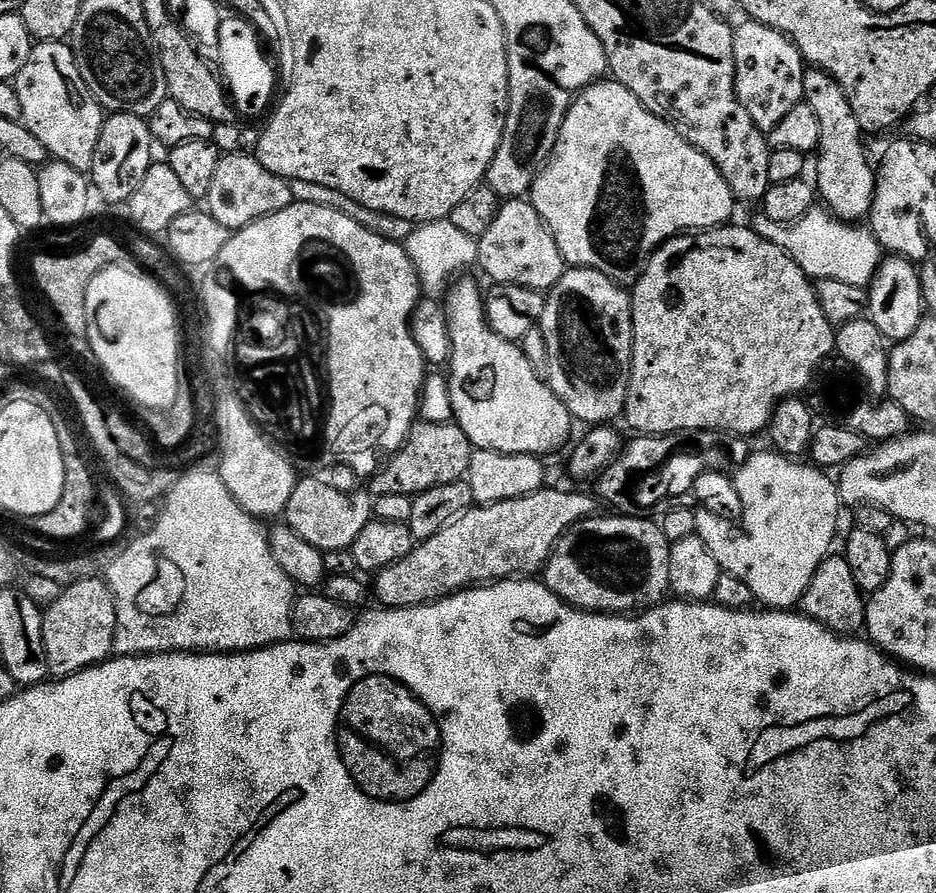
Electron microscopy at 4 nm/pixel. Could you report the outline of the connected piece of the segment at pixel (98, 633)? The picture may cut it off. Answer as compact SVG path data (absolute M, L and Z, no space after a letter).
M103 579L69 584L54 603L47 605L44 612L44 645L48 654L48 671L56 678L73 676L75 672L104 663L113 655L116 647L116 597Z

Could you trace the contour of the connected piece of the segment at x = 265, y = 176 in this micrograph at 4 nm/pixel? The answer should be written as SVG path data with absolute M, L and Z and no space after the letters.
M224 154L221 155L206 203L206 211L218 218L222 226L230 230L239 230L270 214L278 214L278 210L286 210L294 203L294 197L292 184L283 176L266 170L266 166L262 166L262 162L255 155Z

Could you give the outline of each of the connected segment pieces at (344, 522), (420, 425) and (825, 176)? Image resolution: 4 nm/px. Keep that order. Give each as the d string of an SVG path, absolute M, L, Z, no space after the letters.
M316 476L297 479L294 494L290 494L286 522L300 536L325 554L337 554L351 549L353 542L362 534L374 516L374 500L367 491L357 496L347 496L340 488L319 480Z
M417 422L413 424L406 443L389 459L392 461L385 466L384 473L373 482L371 491L376 496L402 494L415 498L439 484L458 482L468 475L473 451L470 438L460 429L459 424Z
M807 71L803 80L805 103L819 120L819 146L816 151L816 189L821 201L841 220L858 222L871 213L876 192L876 172L866 158L862 144L863 132L858 126L853 107L845 91L827 72Z

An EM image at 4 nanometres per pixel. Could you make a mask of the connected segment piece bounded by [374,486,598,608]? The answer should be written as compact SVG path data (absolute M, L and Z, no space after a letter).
M545 486L540 488L534 494L526 494L522 498L510 498L503 500L497 504L481 504L473 506L467 512L462 513L458 519L450 526L446 526L446 530L438 530L438 534L434 534L434 538L426 538L419 541L410 550L410 554L406 554L406 558L402 558L398 562L394 562L390 566L384 568L378 573L375 573L374 580L376 580L376 588L374 584L374 592L380 595L379 603L386 608L413 608L419 604L430 604L433 600L441 600L444 596L452 596L455 592L463 592L466 588L473 586L483 586L489 582L498 580L507 580L509 578L519 577L521 574L536 574L547 565L548 559L552 556L552 552L556 549L556 543L564 536L564 531L567 528L573 528L580 520L587 520L589 516L597 511L596 504L598 500L595 495L589 494L587 496L584 492L563 492L560 488L551 488Z

